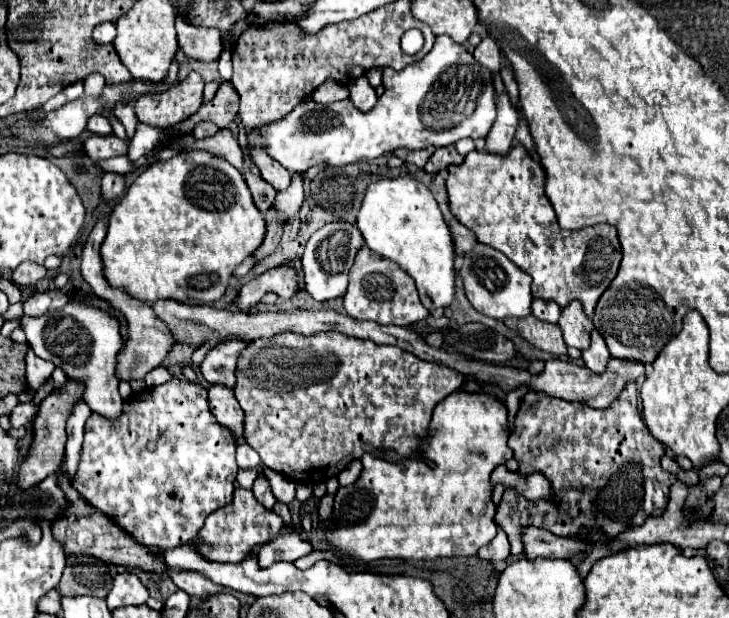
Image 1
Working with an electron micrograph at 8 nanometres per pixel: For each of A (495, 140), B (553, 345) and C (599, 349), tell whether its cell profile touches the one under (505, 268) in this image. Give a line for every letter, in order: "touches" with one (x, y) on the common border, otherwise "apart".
A: apart
B: touches (515, 316)
C: apart

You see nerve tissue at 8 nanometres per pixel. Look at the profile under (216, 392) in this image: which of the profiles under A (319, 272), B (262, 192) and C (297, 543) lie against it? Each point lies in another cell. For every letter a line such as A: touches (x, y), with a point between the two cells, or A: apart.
A: apart
B: apart
C: apart

